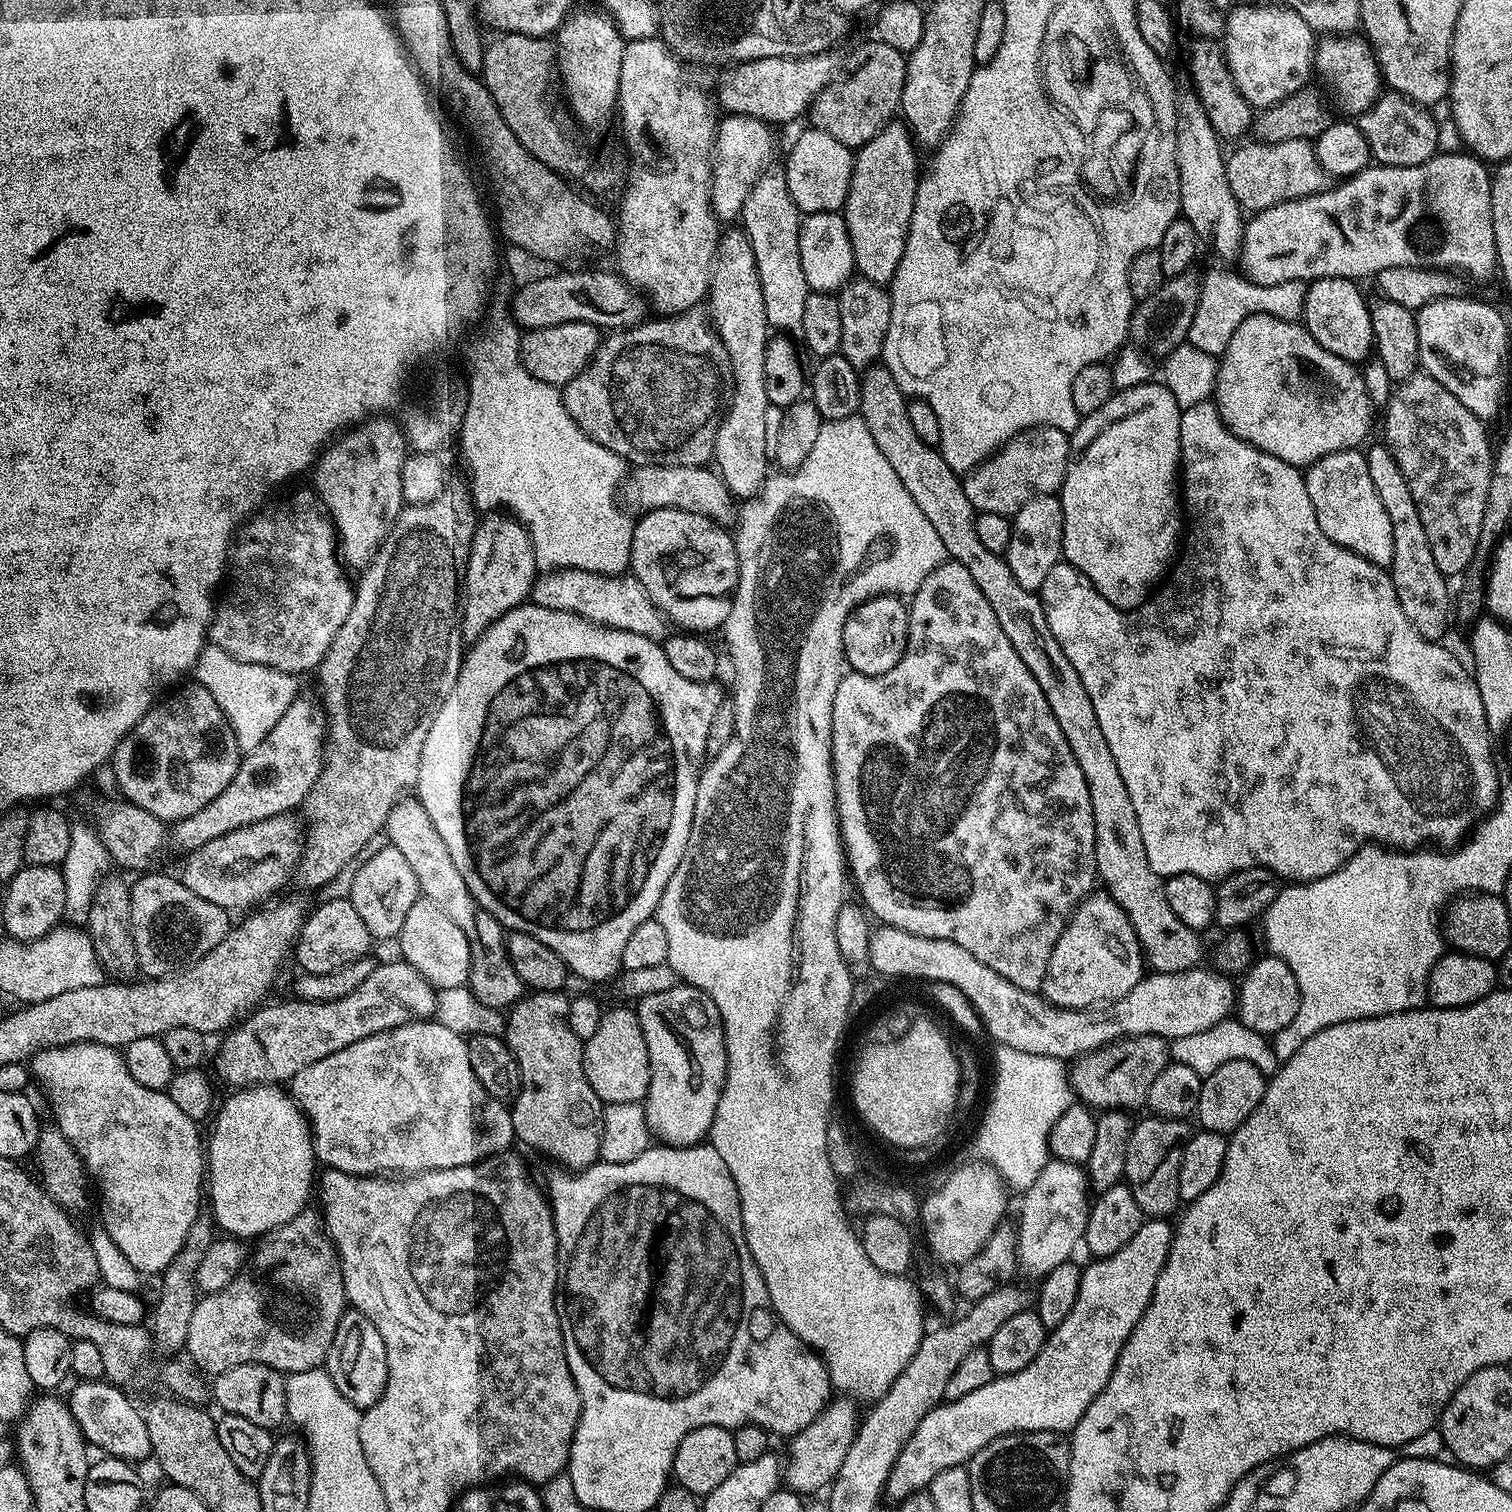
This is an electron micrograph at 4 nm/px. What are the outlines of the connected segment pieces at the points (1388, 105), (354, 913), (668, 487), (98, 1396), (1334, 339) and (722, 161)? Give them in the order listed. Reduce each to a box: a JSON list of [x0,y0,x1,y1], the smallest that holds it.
[[1356,90,1439,166],[294,898,374,974],[626,464,738,529],[66,1380,152,1460],[1302,278,1373,362],[713,113,772,221]]

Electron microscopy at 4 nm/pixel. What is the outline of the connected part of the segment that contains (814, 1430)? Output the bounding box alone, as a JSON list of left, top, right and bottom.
[786,1399,858,1494]

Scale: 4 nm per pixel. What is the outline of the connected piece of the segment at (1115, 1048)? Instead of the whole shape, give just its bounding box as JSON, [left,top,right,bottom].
[1070,1036,1170,1110]

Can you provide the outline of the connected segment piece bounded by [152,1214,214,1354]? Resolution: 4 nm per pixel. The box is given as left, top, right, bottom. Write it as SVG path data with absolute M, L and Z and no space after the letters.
M201 1214L196 1217L190 1234L186 1234L186 1242L182 1250L174 1258L174 1262L162 1273L160 1298L154 1308L154 1326L152 1325L153 1345L159 1354L170 1354L180 1351L187 1345L191 1315L198 1299L198 1281L202 1258L206 1258L206 1250L210 1250L214 1239L214 1221L211 1215Z

